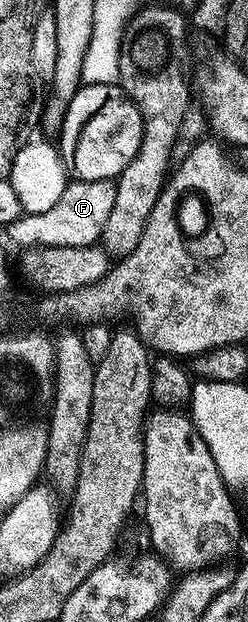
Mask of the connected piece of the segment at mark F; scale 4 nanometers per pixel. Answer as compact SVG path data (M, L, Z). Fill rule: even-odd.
M116 180L71 181L66 184L60 200L48 212L22 220L24 248L39 245L61 247L93 247L103 238L103 226L117 198Z

